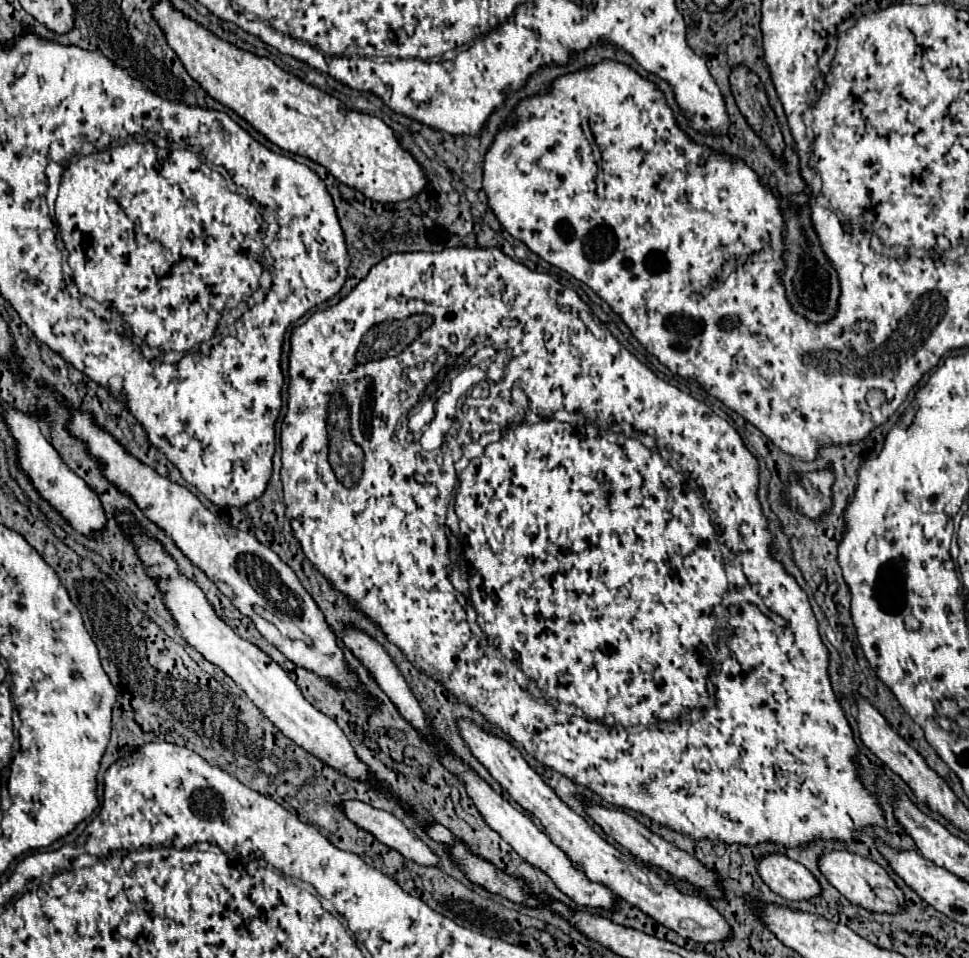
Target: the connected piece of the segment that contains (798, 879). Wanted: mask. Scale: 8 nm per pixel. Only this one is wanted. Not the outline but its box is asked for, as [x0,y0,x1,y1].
[756,852,820,900]

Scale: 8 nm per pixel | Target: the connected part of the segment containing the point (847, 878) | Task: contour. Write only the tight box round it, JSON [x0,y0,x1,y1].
[818,850,904,912]

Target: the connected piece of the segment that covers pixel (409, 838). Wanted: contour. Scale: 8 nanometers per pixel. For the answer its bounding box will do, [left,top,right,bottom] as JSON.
[344,800,438,866]

